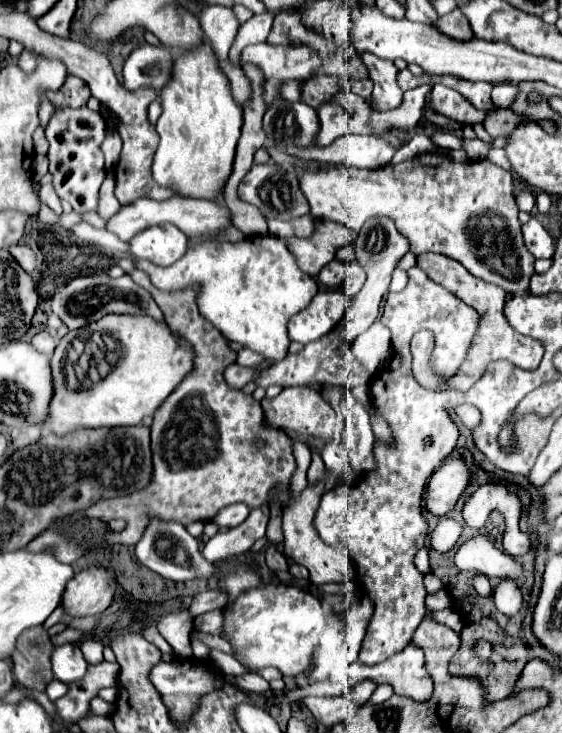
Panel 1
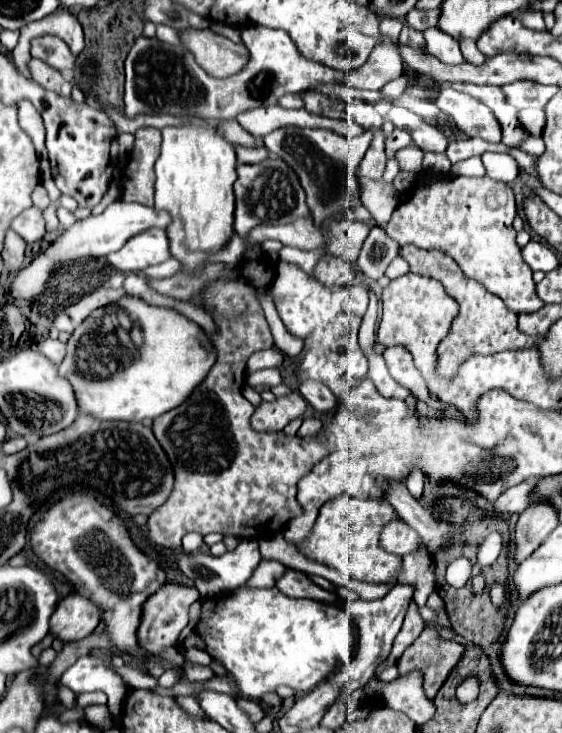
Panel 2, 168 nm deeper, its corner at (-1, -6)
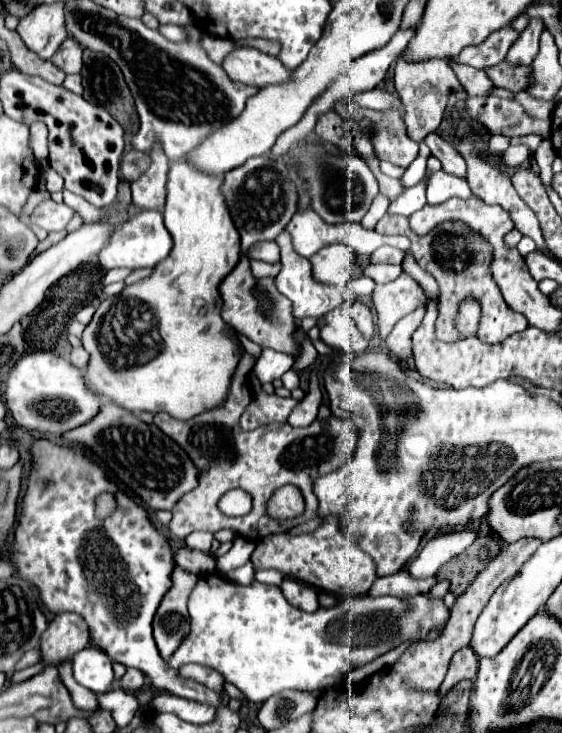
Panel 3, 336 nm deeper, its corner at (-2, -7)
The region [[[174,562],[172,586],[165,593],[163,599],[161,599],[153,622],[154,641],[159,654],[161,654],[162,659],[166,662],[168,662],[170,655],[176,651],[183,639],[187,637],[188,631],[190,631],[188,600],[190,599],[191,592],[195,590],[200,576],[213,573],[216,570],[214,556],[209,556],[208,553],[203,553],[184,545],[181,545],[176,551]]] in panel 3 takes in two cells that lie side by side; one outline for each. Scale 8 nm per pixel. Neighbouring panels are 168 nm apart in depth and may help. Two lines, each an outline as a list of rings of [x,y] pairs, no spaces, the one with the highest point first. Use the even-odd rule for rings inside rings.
[[[181,545],[174,555],[175,565],[182,567],[187,573],[202,576],[213,573],[216,570],[216,561],[214,556],[208,553],[191,549]]]
[[[175,565],[172,571],[172,586],[155,612],[154,641],[159,654],[166,662],[190,631],[188,600],[199,578],[200,576],[187,573],[182,567]]]

